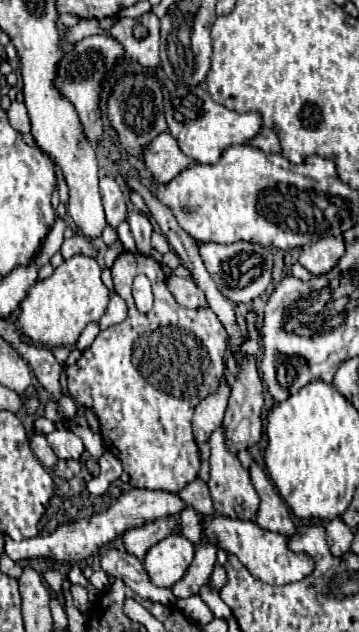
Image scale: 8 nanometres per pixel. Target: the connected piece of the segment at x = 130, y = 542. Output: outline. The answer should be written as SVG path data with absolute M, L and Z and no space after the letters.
M168 515L168 517L162 517L162 519L150 521L142 527L126 531L122 535L122 541L124 541L126 551L136 555L142 561L146 551L152 545L156 545L158 541L162 541L170 535L176 535L176 533L180 533L180 517L178 515Z

